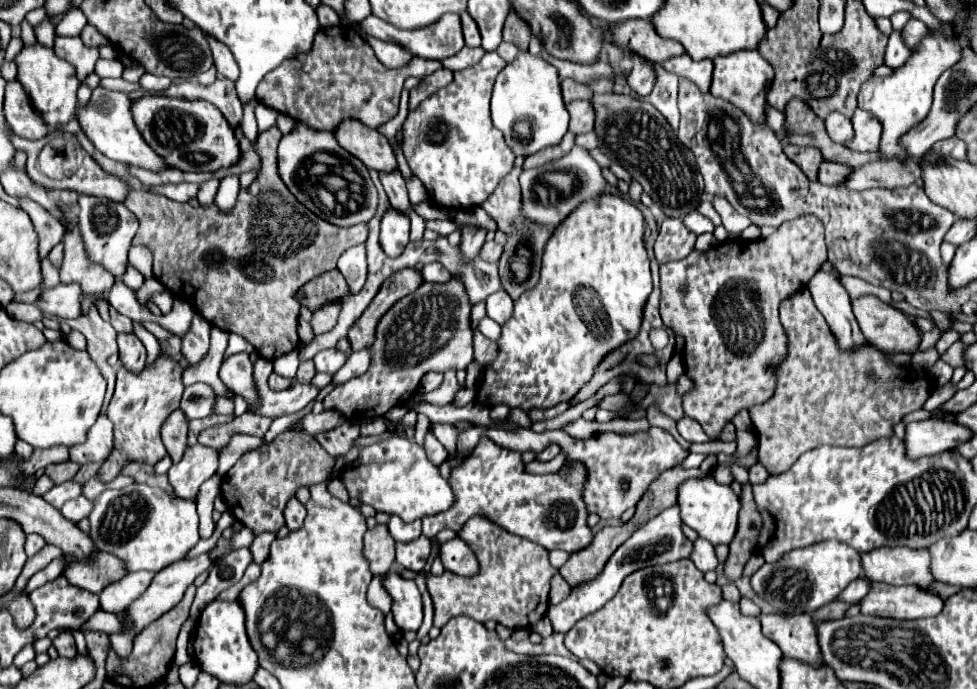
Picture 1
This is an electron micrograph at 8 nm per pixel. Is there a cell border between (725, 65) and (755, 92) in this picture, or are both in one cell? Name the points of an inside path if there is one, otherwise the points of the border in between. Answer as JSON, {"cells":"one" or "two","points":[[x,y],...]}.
{"cells":"one","points":[[739,81]]}

